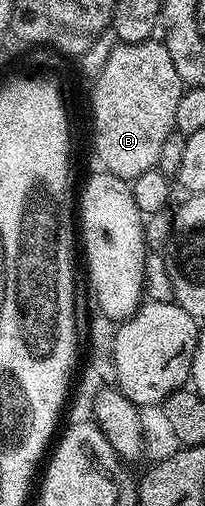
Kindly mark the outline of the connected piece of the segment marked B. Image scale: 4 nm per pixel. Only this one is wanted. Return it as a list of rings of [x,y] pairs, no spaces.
[[[118,42],[117,47],[111,49],[111,57],[107,57],[107,65],[103,65],[96,79],[92,80],[91,87],[93,100],[89,107],[93,110],[93,151],[101,162],[100,166],[110,175],[126,181],[138,179],[143,173],[154,170],[163,141],[167,141],[175,129],[175,109],[179,106],[183,90],[181,78],[179,73],[175,73],[171,53],[167,53],[164,42]]]

